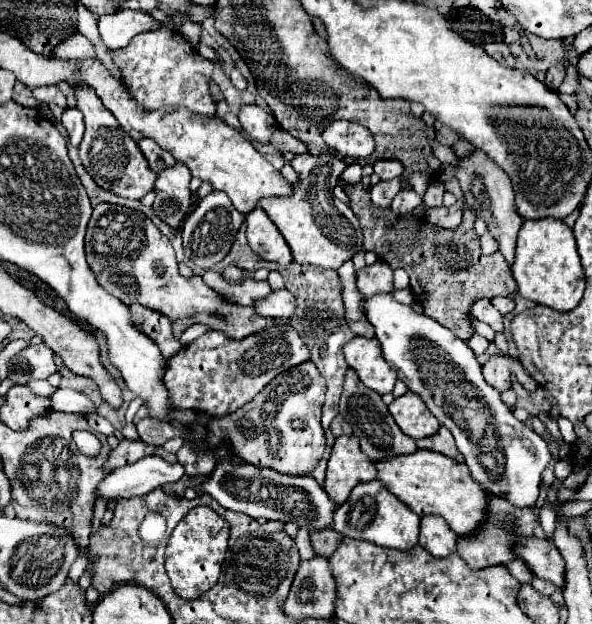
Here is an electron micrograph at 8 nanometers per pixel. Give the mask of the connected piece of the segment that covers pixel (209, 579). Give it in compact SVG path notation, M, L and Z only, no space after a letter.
M196 506L180 520L166 546L166 574L180 598L198 598L216 584L226 558L228 536L228 522L208 506Z

